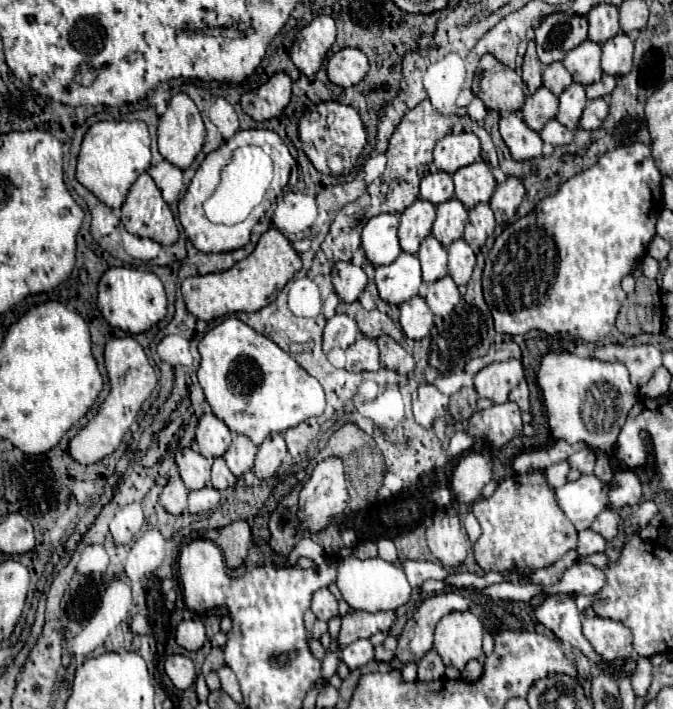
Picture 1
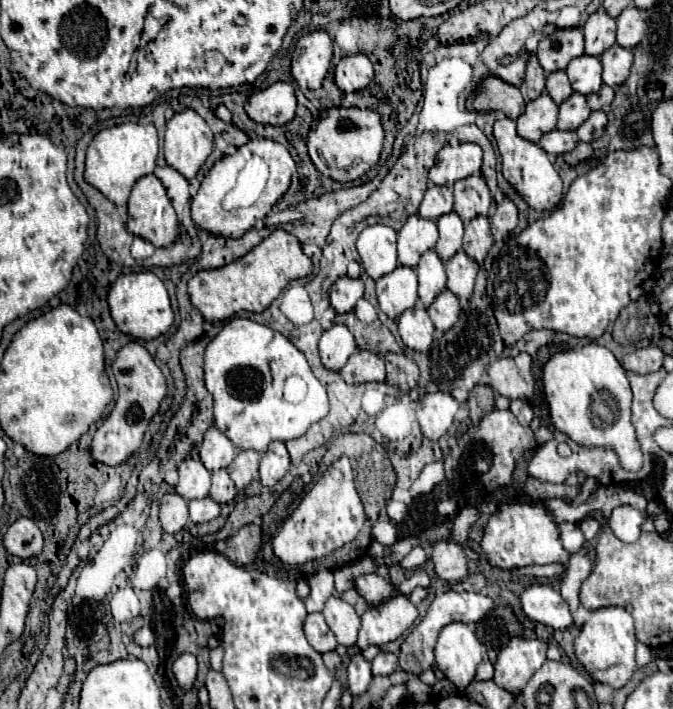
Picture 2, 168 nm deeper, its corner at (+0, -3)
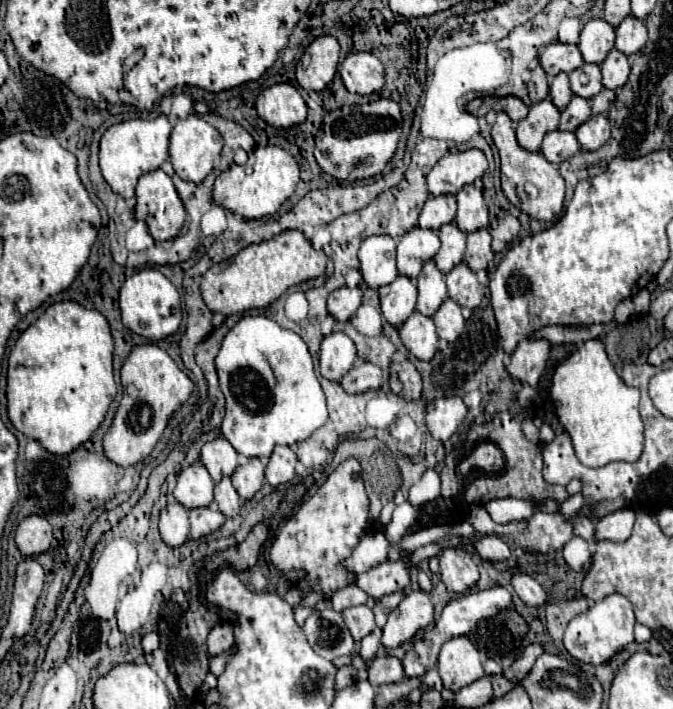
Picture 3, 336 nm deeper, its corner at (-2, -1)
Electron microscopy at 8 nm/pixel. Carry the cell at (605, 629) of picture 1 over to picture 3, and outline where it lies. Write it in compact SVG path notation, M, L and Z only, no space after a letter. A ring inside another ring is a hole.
M614 593L604 597L598 603L592 603L590 609L578 617L574 617L570 621L570 625L566 627L564 633L564 647L568 649L568 653L588 665L604 665L608 663L618 651L622 651L626 645L630 645L634 641L634 607L632 603Z

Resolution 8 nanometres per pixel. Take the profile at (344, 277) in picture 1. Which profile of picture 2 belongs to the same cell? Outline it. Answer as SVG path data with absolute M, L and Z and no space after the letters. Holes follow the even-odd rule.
M340 277L330 291L330 303L336 313L350 313L356 307L356 301L364 295L364 283L360 279Z

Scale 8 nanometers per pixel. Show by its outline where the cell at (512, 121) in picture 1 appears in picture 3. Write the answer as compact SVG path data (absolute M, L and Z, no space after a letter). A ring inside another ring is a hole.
M498 113L496 115L496 123L492 125L492 139L494 139L494 145L498 147L498 153L500 153L500 163L502 163L500 171L502 171L502 191L504 191L504 195L518 209L522 209L524 213L528 213L530 217L534 217L538 221L556 219L562 213L562 207L564 207L564 181L562 181L562 175L558 173L558 169L552 163L548 163L546 157L540 151L526 151L526 149L522 149L518 145L512 121L510 121L510 117L506 113Z

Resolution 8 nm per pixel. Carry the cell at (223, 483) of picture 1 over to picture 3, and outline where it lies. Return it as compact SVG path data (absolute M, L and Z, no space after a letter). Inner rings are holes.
M222 477L222 481L216 483L216 489L214 489L214 505L226 517L236 517L240 513L240 497L238 497L236 489L232 487L230 477Z

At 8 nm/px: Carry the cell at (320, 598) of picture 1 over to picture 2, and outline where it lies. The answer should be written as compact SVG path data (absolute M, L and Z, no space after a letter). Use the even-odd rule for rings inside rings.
M334 595L326 601L322 613L326 617L326 623L332 627L338 643L344 647L354 647L360 631L360 617L356 615L354 607Z

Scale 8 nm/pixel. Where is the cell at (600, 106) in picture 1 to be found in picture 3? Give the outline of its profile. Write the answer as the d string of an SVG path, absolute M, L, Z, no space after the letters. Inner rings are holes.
M592 115L574 131L574 135L578 137L582 149L594 151L610 139L610 121L606 115Z

